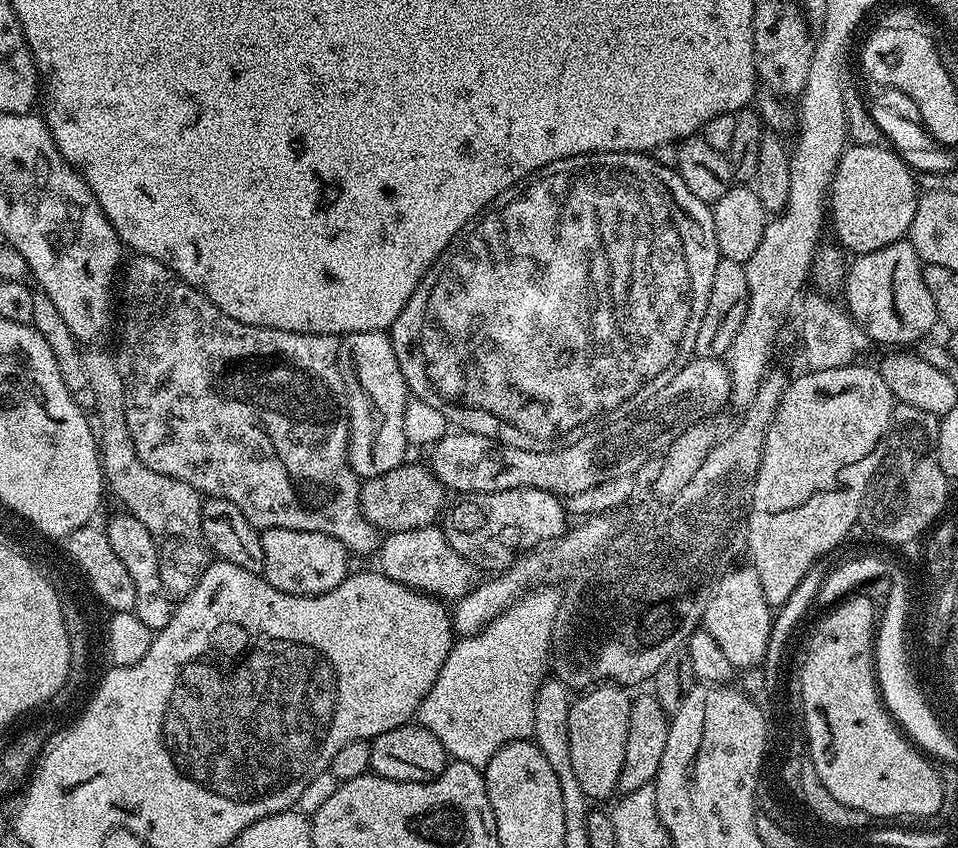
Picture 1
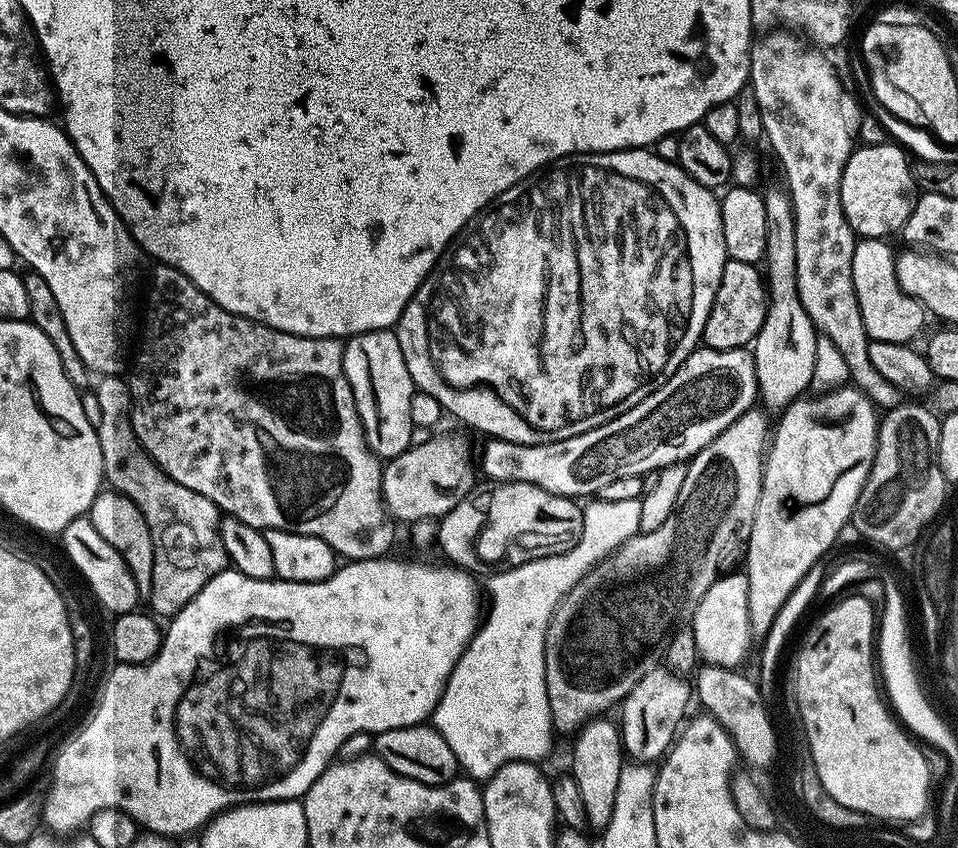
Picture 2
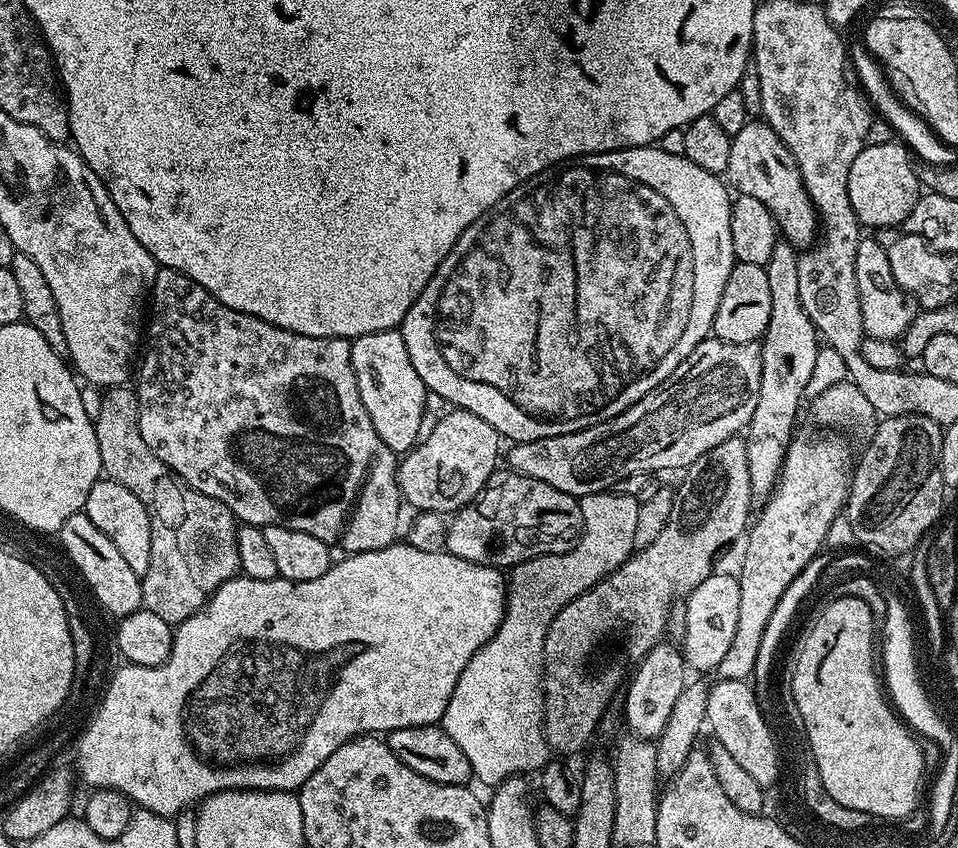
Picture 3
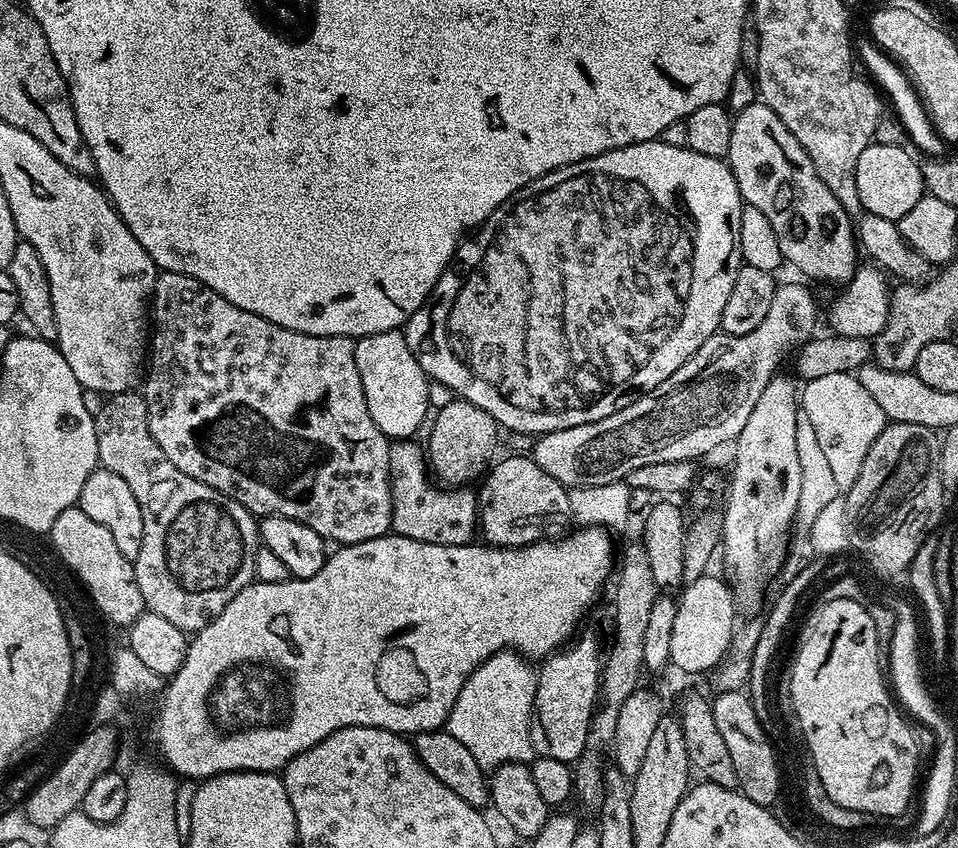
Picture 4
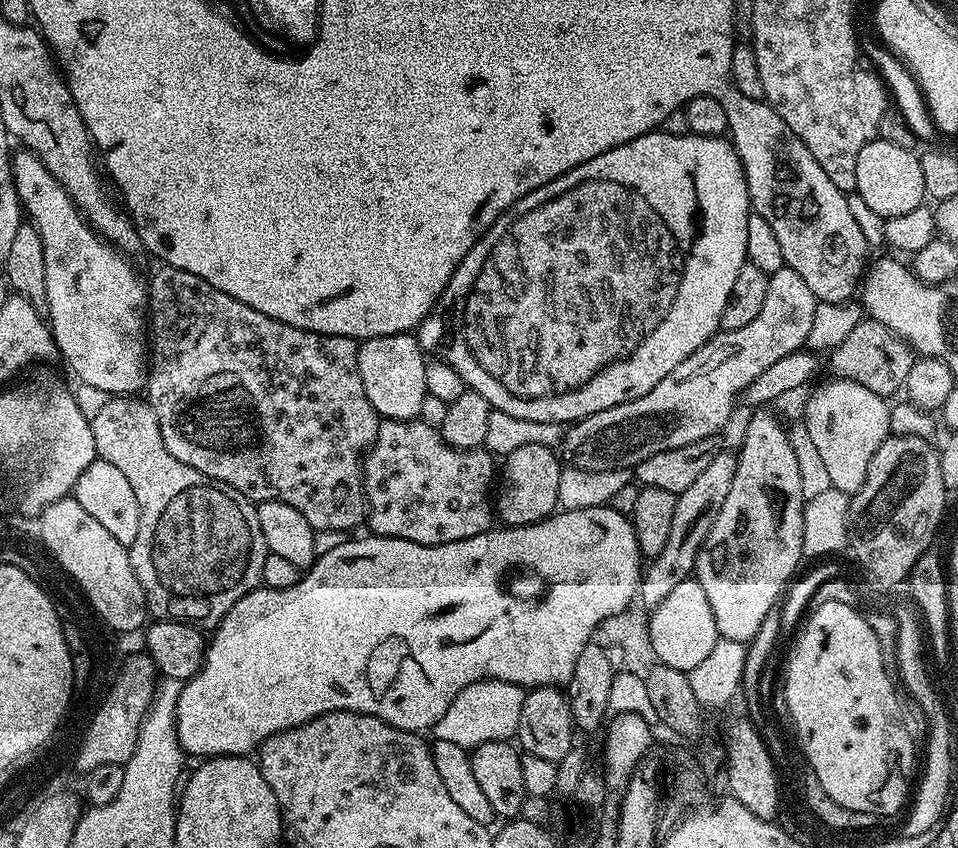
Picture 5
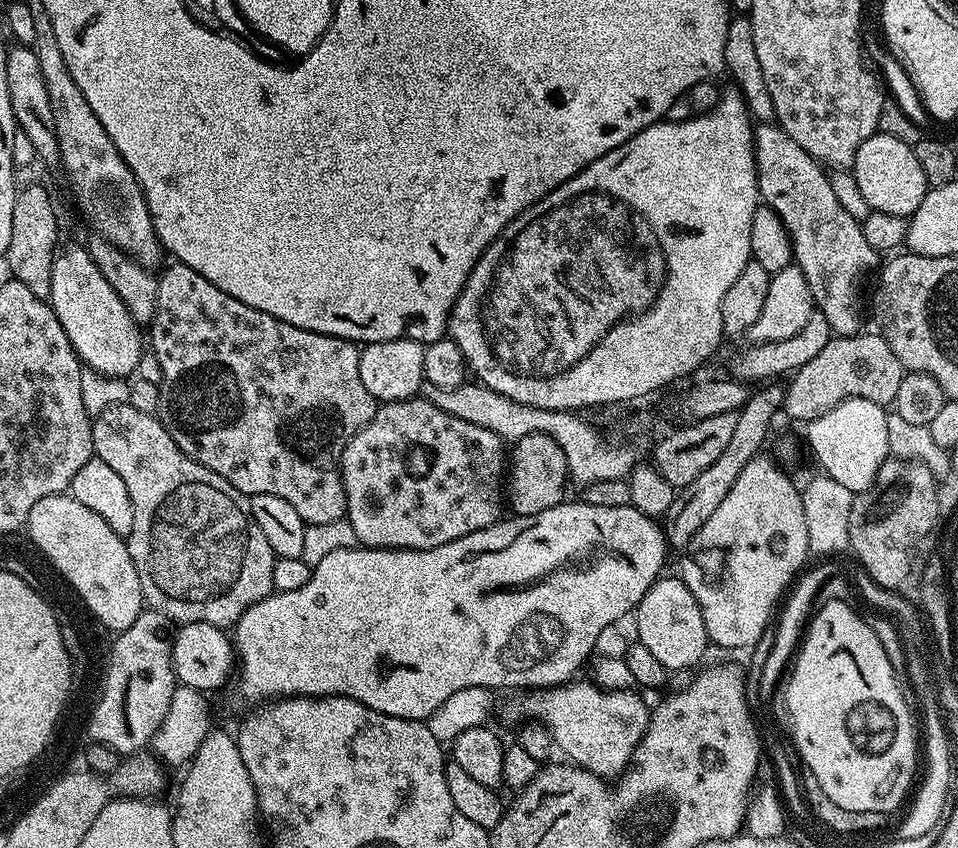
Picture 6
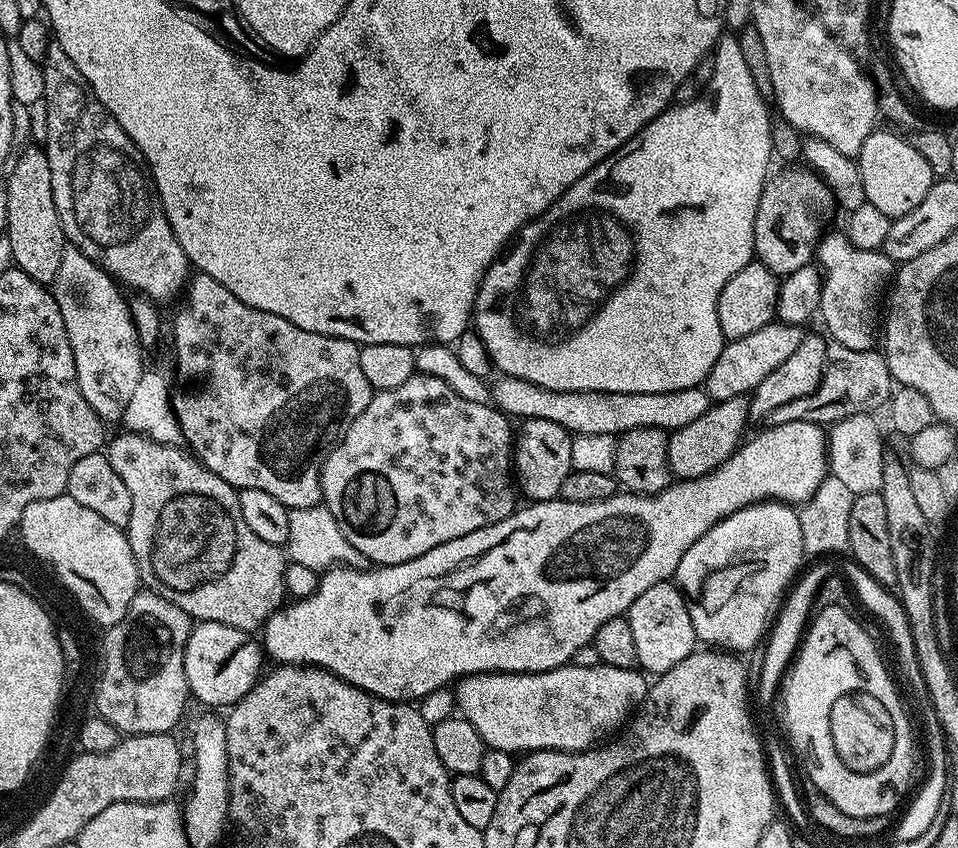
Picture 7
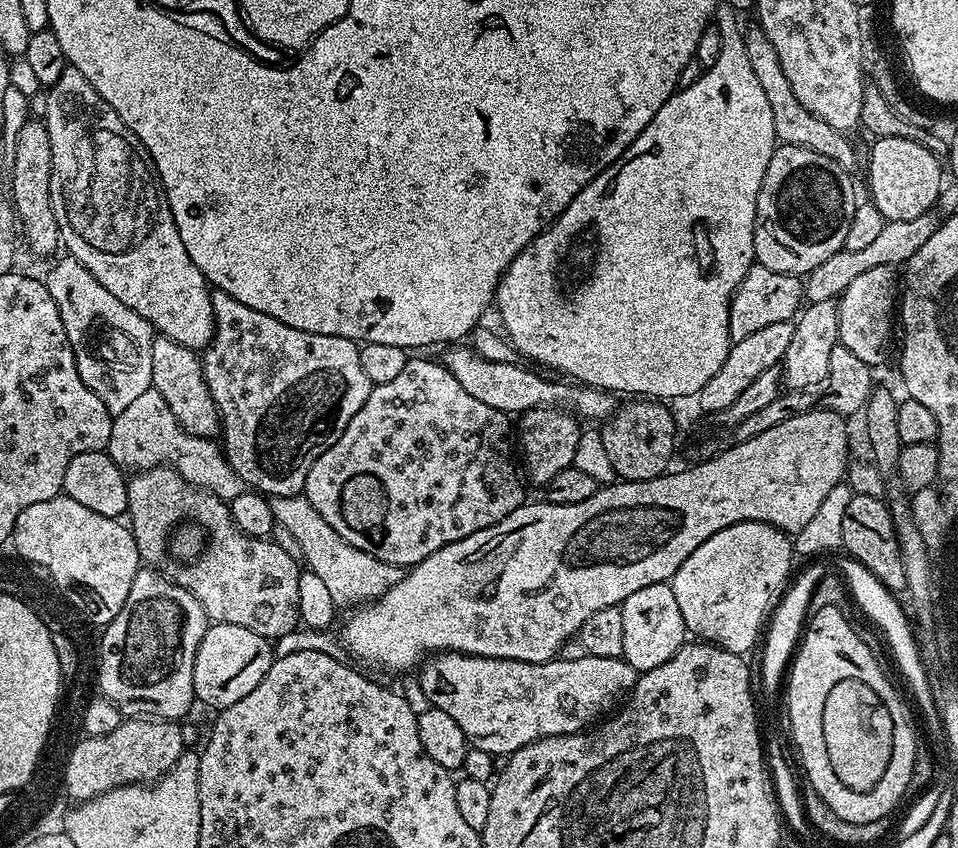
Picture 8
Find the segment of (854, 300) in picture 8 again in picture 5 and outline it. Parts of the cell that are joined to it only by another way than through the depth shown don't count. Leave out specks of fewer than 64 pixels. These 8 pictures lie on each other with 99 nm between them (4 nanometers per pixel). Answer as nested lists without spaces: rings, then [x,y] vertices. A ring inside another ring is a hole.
[[[720,80],[720,88],[704,88],[704,96],[713,96],[722,106],[722,110],[726,110],[731,139],[742,146],[744,177],[751,211],[766,218],[774,234],[778,234],[786,267],[797,272],[806,281],[806,286],[814,290],[819,303],[842,304],[851,301],[857,295],[858,285],[866,271],[870,247],[850,214],[846,193],[838,190],[834,182],[830,182],[826,170],[818,166],[798,134],[794,134],[794,130],[786,126],[786,122],[772,109],[771,104],[764,100],[746,98],[746,94],[739,92],[732,80]]]

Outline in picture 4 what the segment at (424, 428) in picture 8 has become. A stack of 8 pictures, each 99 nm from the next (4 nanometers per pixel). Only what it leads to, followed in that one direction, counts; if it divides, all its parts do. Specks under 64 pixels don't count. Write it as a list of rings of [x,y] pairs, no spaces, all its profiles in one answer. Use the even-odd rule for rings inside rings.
[[[415,439],[395,441],[389,447],[390,468],[388,476],[392,479],[392,526],[391,531],[397,536],[414,538],[427,544],[442,546],[462,546],[473,543],[478,536],[478,496],[471,487],[441,486],[430,475],[429,460],[425,449],[416,445]]]

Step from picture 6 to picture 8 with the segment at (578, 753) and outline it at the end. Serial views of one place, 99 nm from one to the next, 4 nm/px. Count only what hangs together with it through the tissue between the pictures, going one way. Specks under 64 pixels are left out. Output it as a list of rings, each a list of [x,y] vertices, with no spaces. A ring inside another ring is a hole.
[[[462,652],[435,653],[419,665],[419,672],[418,682],[429,705],[450,714],[450,718],[462,726],[462,734],[469,745],[486,750],[492,757],[508,756],[542,738],[585,731],[605,714],[611,713],[617,707],[616,700],[623,701],[631,693],[638,675],[634,666],[622,658],[594,658],[588,655],[574,662],[559,658],[546,662],[518,662],[506,658],[466,656]]]

